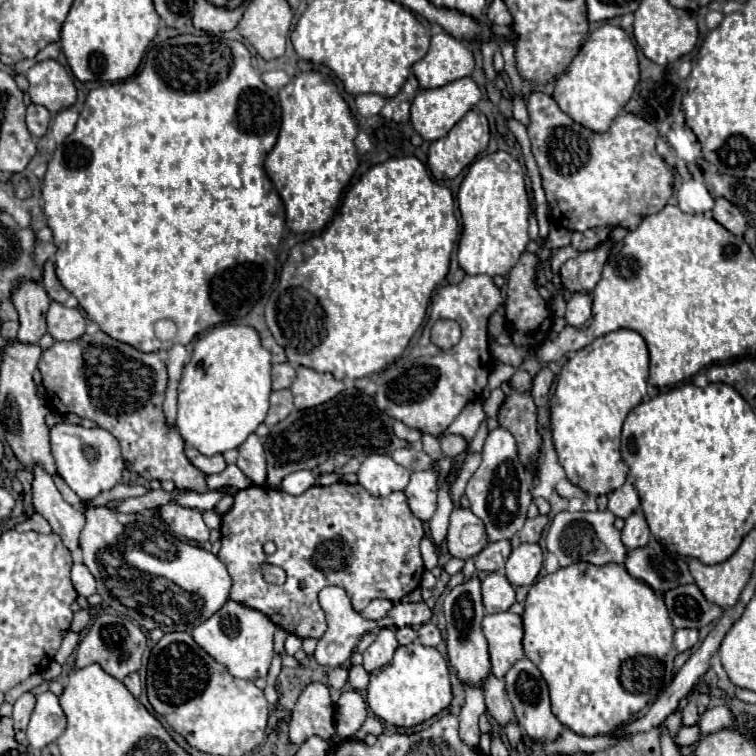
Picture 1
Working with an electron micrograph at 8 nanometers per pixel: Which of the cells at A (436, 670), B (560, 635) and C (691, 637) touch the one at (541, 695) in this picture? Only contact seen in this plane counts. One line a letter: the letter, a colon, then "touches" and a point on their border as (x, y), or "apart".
A: apart
B: touches (547, 690)
C: apart

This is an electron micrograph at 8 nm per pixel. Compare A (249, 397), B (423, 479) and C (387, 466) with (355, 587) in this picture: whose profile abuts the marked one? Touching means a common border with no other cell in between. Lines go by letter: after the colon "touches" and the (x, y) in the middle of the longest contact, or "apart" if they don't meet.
A: apart
B: touches (412, 511)
C: touches (377, 495)

